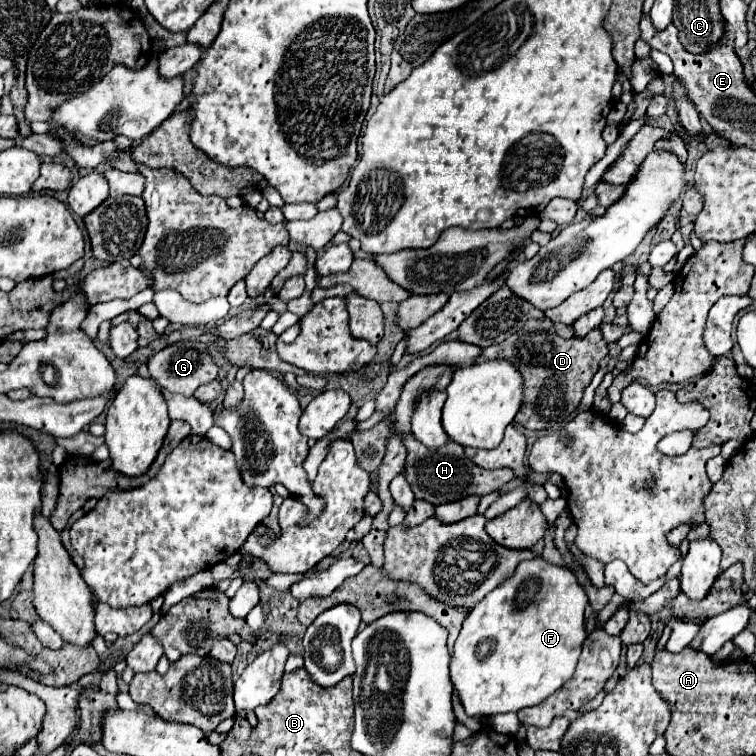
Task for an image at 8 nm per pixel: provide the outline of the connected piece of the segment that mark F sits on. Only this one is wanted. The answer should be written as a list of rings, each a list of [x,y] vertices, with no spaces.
[[[532,557],[522,561],[514,575],[490,591],[464,619],[462,631],[454,643],[454,655],[450,661],[450,679],[458,689],[460,701],[468,715],[494,715],[520,711],[542,703],[556,693],[574,673],[582,651],[584,611],[588,605],[586,589],[578,583],[572,569],[554,565],[544,557]]]

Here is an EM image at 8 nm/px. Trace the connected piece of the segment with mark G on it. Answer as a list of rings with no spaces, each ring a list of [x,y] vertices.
[[[178,341],[174,345],[168,345],[154,353],[148,361],[148,371],[150,375],[160,383],[162,389],[172,391],[172,393],[182,393],[182,395],[194,395],[194,391],[210,383],[218,377],[218,365],[214,363],[214,357],[206,347],[192,347],[192,345],[202,345],[202,343],[188,343],[188,341]]]

